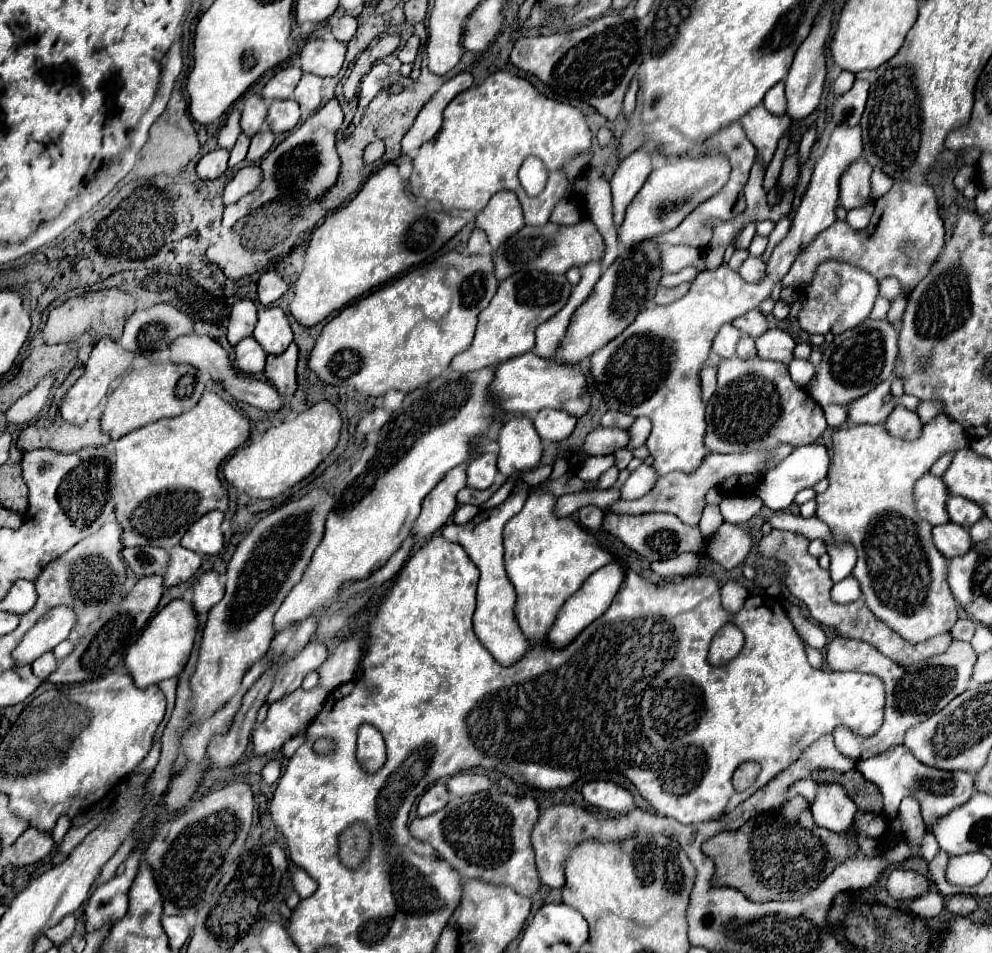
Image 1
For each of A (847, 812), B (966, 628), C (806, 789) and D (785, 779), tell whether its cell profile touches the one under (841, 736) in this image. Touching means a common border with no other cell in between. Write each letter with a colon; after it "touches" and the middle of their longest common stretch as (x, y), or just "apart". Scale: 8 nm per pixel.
A: apart
B: touches (962, 640)
C: apart
D: touches (840, 751)

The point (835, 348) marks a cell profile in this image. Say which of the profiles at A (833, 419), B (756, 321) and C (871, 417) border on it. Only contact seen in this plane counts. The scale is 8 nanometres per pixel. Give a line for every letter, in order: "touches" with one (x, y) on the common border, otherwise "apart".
A: touches (834, 403)
B: apart
C: touches (868, 391)

